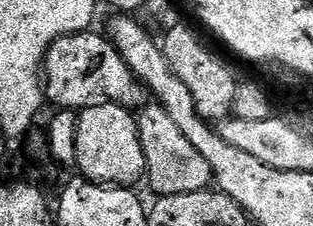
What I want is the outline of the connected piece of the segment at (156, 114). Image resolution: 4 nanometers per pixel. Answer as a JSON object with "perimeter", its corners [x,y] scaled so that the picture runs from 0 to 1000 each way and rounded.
{"perimeter":[[[476,451],[476,465],[463,469],[466,460],[441,491],[435,540],[466,708],[463,796],[476,805],[492,863],[518,872],[665,836],[677,819],[681,779],[655,690],[581,597],[521,469],[498,451]]]}

